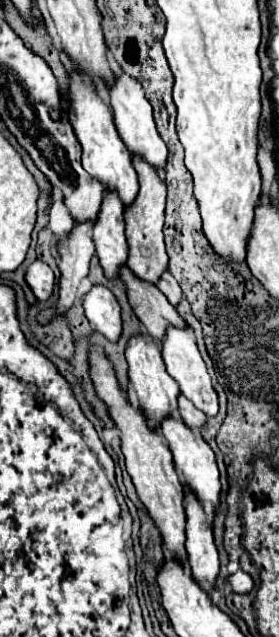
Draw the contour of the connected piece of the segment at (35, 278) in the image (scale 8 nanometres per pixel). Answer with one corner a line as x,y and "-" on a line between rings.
37,259
37,263
29,265
29,269
25,273
25,281
39,301
47,301
55,287
55,275
53,275
51,267
39,259

